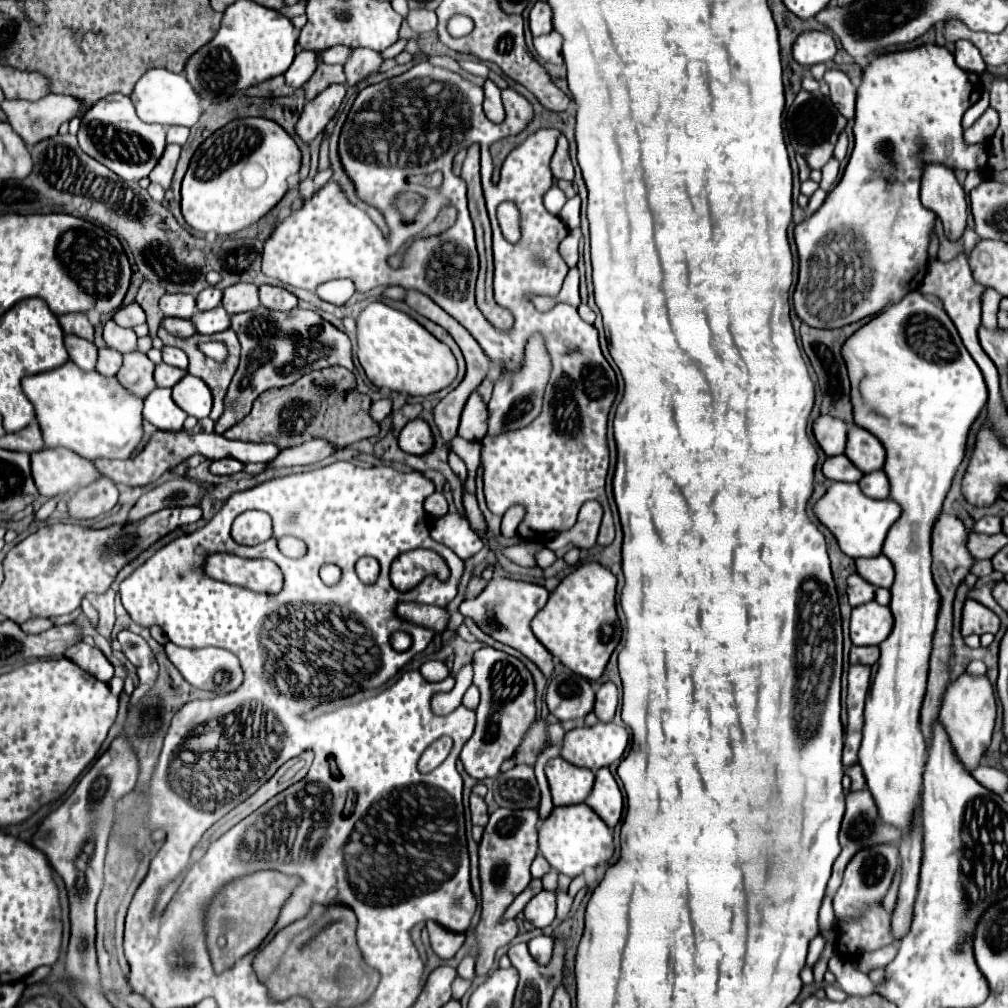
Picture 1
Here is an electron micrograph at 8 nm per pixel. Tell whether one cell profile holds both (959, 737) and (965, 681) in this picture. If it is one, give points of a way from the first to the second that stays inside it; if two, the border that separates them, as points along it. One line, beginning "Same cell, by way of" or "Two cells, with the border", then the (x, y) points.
Same cell, by way of (972, 696)

